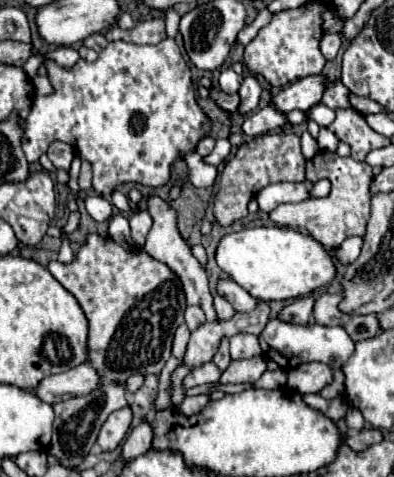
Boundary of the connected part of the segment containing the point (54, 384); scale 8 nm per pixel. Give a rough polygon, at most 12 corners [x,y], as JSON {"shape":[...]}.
{"shape":[[85,362],[41,380],[33,394],[55,404],[85,396],[99,374]]}

